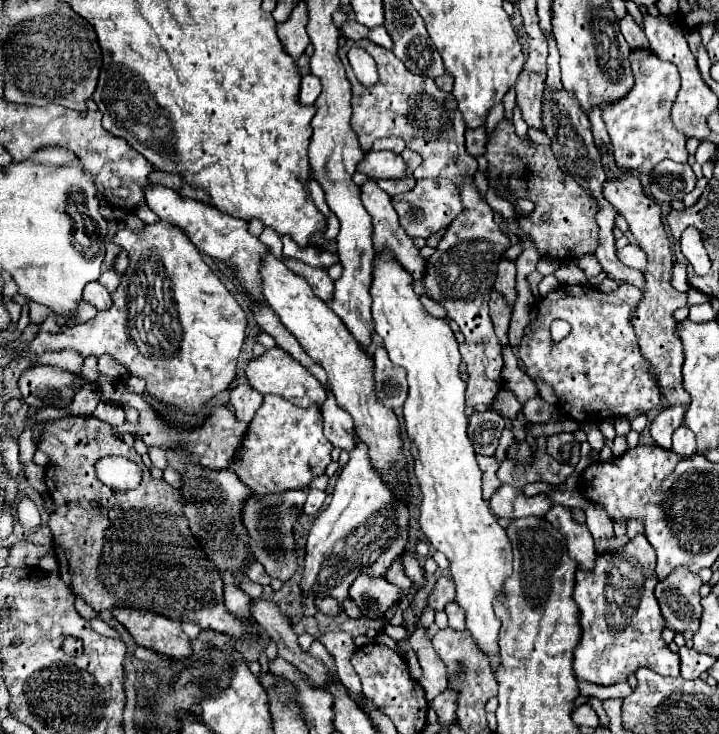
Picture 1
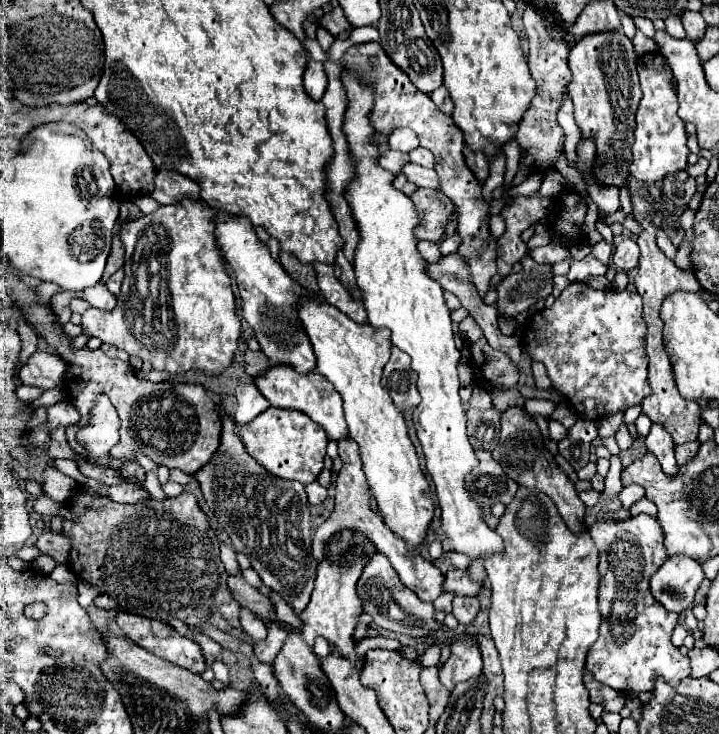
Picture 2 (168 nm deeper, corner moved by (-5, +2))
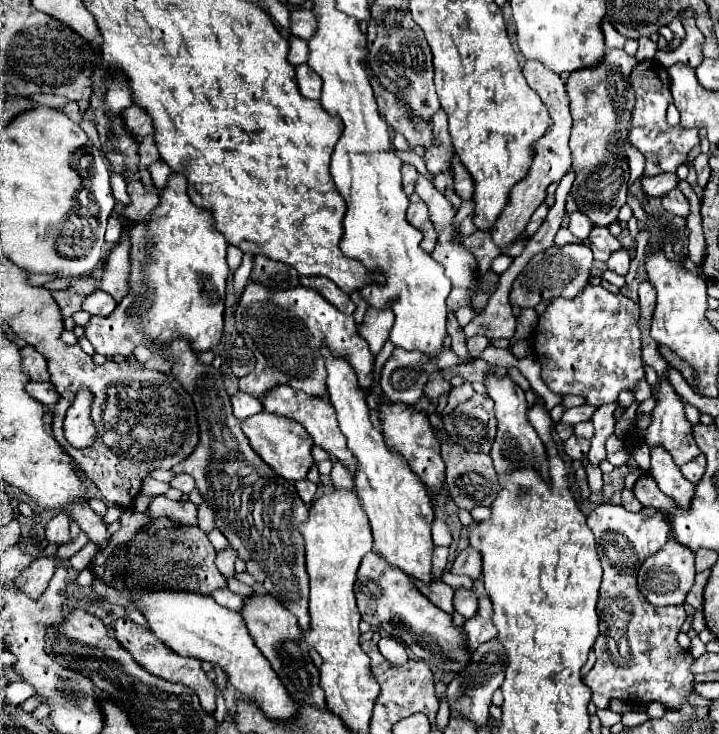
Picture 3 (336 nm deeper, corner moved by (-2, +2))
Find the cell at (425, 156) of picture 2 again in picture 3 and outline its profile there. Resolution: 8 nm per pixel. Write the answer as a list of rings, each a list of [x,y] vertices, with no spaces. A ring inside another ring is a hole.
[[[438,109],[434,113],[432,123],[434,123],[434,133],[436,133],[436,145],[424,153],[424,163],[426,163],[426,169],[436,175],[440,171],[450,169],[450,161],[452,161],[454,151],[452,151],[450,133],[448,133],[448,119],[442,109]]]

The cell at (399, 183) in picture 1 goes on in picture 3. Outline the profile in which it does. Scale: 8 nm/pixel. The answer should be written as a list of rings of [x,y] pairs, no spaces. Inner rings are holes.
[[[404,165],[402,167],[402,185],[404,185],[404,193],[412,195],[414,193],[414,177],[418,175],[418,171],[412,165]]]

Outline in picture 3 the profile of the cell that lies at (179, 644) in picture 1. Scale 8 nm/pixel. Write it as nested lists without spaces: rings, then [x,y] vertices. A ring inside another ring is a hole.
[[[122,617],[114,623],[114,635],[116,639],[120,641],[120,645],[124,649],[130,651],[130,655],[134,657],[134,661],[138,661],[146,671],[158,675],[158,677],[164,677],[164,679],[170,679],[170,681],[182,681],[184,685],[188,685],[190,689],[196,691],[196,695],[200,697],[200,703],[202,707],[206,707],[206,711],[212,711],[216,709],[216,701],[214,701],[214,695],[216,695],[216,685],[214,681],[210,681],[202,669],[202,661],[196,659],[196,657],[184,657],[184,655],[178,655],[174,653],[170,647],[166,647],[148,627],[142,627],[142,625],[136,625],[132,619],[128,617]]]

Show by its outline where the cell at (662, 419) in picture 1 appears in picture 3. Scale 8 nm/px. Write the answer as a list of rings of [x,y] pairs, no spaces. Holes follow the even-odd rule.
[[[656,445],[654,449],[650,449],[650,455],[652,455],[650,475],[656,479],[660,491],[672,497],[674,501],[678,501],[678,505],[686,509],[690,503],[690,497],[694,495],[694,485],[688,479],[684,479],[678,465],[674,465],[670,453],[662,445]]]

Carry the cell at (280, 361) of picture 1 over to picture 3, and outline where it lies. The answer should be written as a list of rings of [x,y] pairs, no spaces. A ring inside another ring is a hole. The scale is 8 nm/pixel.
[[[278,385],[278,389],[270,389],[266,393],[266,397],[262,397],[260,401],[262,401],[266,411],[278,413],[278,415],[286,415],[286,417],[296,419],[298,423],[302,423],[318,447],[322,447],[324,451],[328,451],[330,455],[340,459],[350,471],[354,471],[354,457],[352,457],[352,453],[346,447],[346,437],[342,435],[342,431],[338,427],[334,407],[332,407],[332,403],[324,401],[324,397],[312,397],[308,393],[292,389],[290,385]]]

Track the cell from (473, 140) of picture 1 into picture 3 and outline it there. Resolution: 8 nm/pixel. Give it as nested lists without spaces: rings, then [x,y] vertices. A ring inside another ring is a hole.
[[[456,155],[452,159],[452,173],[454,173],[454,189],[456,189],[456,193],[464,201],[472,199],[472,195],[474,195],[474,181],[472,181],[470,173],[466,171],[466,167],[462,165],[462,161],[458,161]]]

